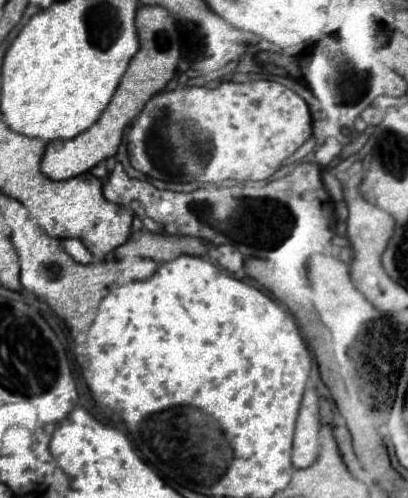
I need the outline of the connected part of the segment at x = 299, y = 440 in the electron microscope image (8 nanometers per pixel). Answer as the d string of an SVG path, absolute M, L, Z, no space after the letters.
M309 388L303 396L297 428L295 428L295 440L293 440L293 454L291 462L295 468L307 468L317 458L317 446L319 446L319 400L315 388Z

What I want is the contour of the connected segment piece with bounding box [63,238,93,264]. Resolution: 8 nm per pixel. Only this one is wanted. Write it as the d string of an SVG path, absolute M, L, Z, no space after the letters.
M75 238L65 240L63 246L65 246L65 250L71 254L71 258L73 258L75 262L79 262L79 264L89 264L89 262L93 260L93 256L89 254L89 250L87 250L79 240L75 240Z

